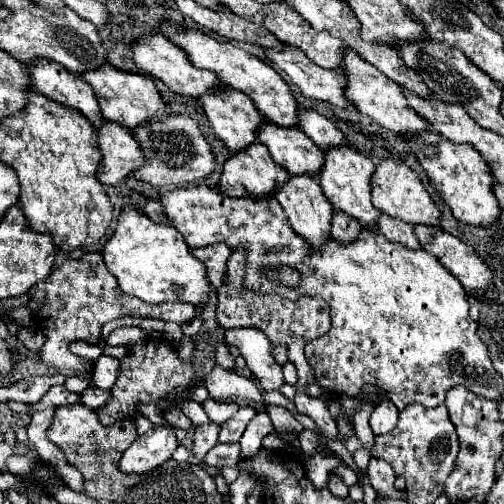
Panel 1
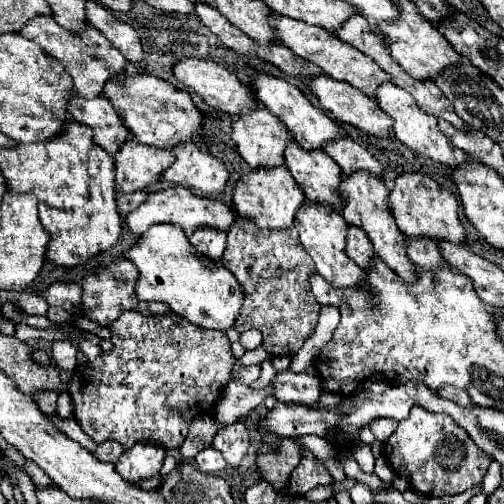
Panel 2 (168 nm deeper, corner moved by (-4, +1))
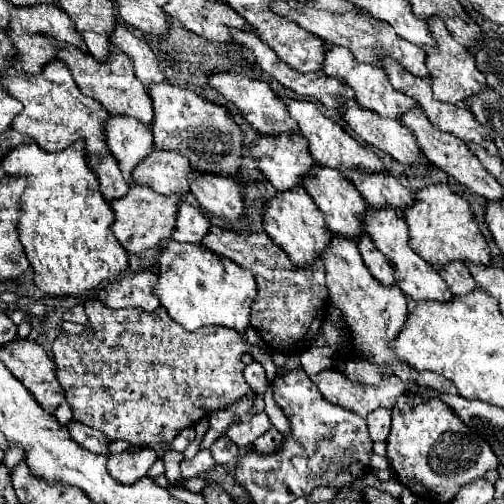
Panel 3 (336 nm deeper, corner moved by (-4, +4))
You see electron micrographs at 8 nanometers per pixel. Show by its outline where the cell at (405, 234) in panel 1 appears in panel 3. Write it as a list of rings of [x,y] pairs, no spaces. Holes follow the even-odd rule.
[[[452,261],[444,267],[436,267],[438,269],[438,275],[448,283],[450,291],[454,295],[466,295],[474,289],[478,289],[480,285],[472,279],[472,275],[468,273],[466,265],[464,263],[458,263],[458,261]]]

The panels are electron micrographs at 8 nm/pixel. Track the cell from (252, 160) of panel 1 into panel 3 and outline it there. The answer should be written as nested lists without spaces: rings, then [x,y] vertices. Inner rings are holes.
[[[292,187],[288,191],[276,191],[276,195],[262,203],[262,225],[268,237],[290,255],[294,265],[310,265],[314,257],[328,245],[330,231],[326,229],[322,211],[314,205],[310,195],[302,187]]]

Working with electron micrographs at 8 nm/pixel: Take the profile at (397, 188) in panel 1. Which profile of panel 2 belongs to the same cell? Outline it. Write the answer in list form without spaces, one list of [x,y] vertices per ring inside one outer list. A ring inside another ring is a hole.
[[[402,174],[398,176],[394,190],[388,196],[390,210],[396,218],[396,224],[404,236],[412,238],[430,238],[430,240],[448,240],[454,244],[466,244],[466,230],[458,218],[458,200],[452,190],[438,186],[426,174]]]

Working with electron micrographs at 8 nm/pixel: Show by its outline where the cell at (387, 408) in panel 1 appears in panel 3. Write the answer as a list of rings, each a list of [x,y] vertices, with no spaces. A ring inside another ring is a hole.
[[[376,409],[368,415],[368,431],[372,441],[386,441],[390,433],[390,409]]]

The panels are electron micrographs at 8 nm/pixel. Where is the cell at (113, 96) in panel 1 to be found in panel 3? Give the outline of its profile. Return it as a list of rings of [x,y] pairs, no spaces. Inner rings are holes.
[[[154,83],[148,93],[154,105],[154,123],[150,125],[154,149],[178,151],[186,155],[192,167],[198,171],[210,171],[228,177],[238,175],[242,165],[242,133],[222,105],[170,83]]]

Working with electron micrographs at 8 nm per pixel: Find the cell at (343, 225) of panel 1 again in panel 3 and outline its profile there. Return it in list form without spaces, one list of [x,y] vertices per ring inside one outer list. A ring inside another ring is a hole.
[[[366,233],[358,239],[358,249],[360,249],[360,255],[362,255],[366,267],[370,269],[370,273],[384,285],[394,285],[394,275],[392,275],[392,267],[390,267],[388,259],[374,247],[372,239]]]

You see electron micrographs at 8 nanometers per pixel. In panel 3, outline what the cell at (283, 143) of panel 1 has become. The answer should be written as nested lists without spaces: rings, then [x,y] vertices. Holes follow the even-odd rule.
[[[314,165],[314,175],[306,175],[306,179],[302,181],[302,187],[308,191],[308,195],[314,199],[318,209],[324,213],[326,225],[332,233],[340,233],[342,237],[350,237],[350,239],[356,239],[362,233],[362,223],[358,221],[358,215],[366,207],[366,201],[358,193],[358,189],[350,181],[346,181],[342,171]]]

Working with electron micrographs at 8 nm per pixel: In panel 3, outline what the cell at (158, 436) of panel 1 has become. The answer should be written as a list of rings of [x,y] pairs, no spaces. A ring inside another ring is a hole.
[[[128,447],[124,453],[118,455],[110,455],[108,459],[108,471],[110,475],[114,475],[114,479],[118,479],[120,483],[132,485],[138,479],[148,475],[148,469],[152,467],[152,463],[158,459],[156,451],[150,447]]]

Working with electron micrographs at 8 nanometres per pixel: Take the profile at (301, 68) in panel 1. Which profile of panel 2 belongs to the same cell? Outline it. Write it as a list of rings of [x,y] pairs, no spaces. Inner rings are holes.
[[[312,76],[310,80],[306,80],[306,84],[314,92],[314,96],[320,100],[320,106],[324,110],[328,110],[336,120],[346,122],[346,124],[350,124],[350,126],[354,126],[358,130],[364,130],[370,136],[376,136],[380,140],[390,140],[394,136],[392,118],[382,108],[378,108],[378,104],[372,98],[366,98],[360,90],[352,88],[350,84],[338,82],[334,78],[330,78],[330,76]]]

